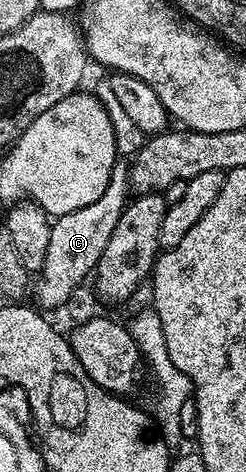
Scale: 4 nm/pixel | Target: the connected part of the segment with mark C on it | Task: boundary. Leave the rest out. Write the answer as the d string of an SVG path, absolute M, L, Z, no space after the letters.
M116 160L110 172L109 184L99 199L75 212L67 212L52 222L45 263L37 275L36 285L35 282L33 285L33 295L35 293L38 301L36 304L42 310L48 311L65 304L85 277L98 268L100 257L120 222L130 195L130 166L126 160Z

